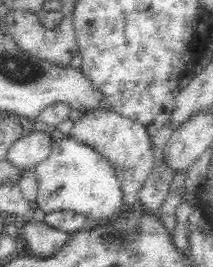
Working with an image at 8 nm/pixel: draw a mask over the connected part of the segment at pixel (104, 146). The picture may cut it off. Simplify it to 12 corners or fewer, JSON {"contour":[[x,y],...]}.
{"contour":[[91,108],[68,138],[116,170],[124,202],[154,164],[149,130],[118,112]]}

